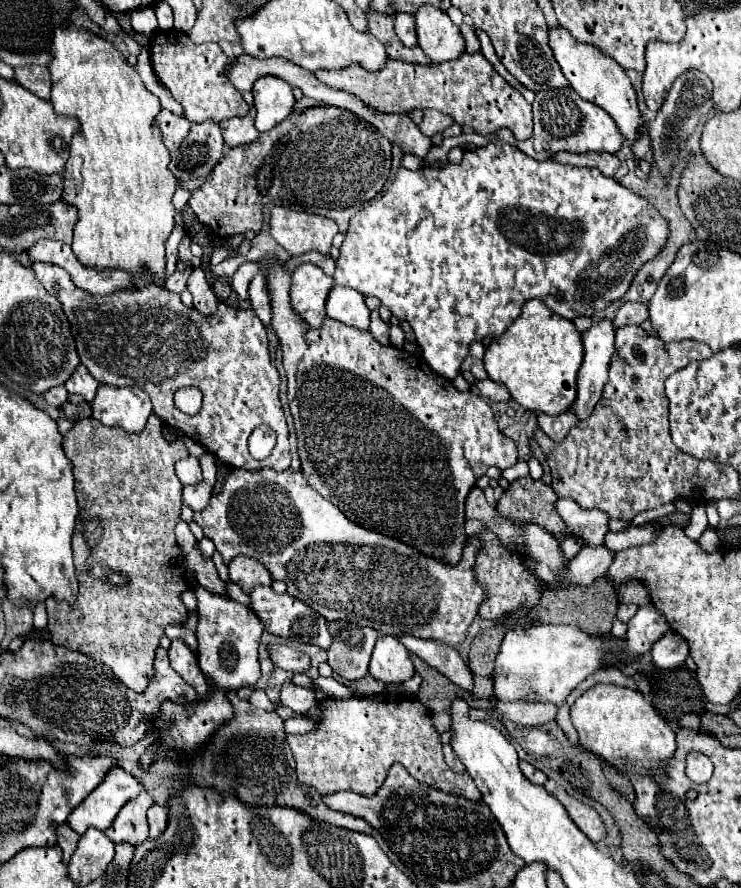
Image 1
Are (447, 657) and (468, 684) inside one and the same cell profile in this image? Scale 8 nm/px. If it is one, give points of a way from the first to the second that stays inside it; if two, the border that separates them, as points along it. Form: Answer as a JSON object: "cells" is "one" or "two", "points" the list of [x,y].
{"cells":"one","points":[[461,669]]}

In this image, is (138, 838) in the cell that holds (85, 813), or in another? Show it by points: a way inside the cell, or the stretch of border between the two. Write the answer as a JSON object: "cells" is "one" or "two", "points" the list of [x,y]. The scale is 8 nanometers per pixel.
{"cells":"two","points":[[105,831],[114,823],[118,812],[121,812],[121,809],[133,797],[143,792]]}

